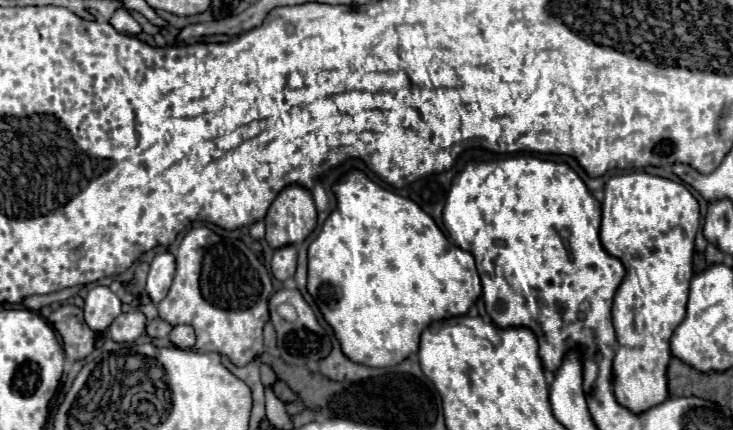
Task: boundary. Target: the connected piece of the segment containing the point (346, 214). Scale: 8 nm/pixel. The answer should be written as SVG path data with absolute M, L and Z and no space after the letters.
M350 170L334 186L336 208L308 246L308 292L334 328L342 352L360 364L386 368L416 352L420 332L432 320L460 316L482 292L474 256L448 242L434 220L410 198L402 198L372 182L364 172Z

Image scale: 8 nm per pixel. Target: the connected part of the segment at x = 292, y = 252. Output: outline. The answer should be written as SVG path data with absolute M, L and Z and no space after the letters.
M288 244L288 246L282 246L282 248L274 250L270 270L272 270L274 278L278 278L282 282L286 278L292 278L294 272L296 272L296 248L292 244Z

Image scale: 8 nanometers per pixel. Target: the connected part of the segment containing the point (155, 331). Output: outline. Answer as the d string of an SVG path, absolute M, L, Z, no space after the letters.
M154 318L154 320L150 320L146 324L146 332L152 338L166 338L170 334L170 330L172 330L172 326L166 320L162 320L162 318Z

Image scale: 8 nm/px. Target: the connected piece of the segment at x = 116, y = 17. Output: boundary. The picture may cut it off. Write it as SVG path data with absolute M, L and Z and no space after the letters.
M125 8L115 11L110 23L116 30L130 35L138 35L142 29L132 15Z

